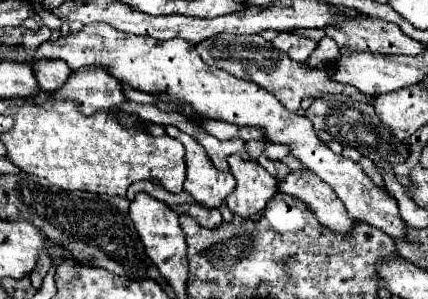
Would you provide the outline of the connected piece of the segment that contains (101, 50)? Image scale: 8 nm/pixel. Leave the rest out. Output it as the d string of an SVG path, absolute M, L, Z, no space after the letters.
M90 24L84 26L80 32L70 32L66 38L58 38L54 42L44 42L32 60L38 62L42 58L64 60L72 70L98 66L108 70L114 78L142 90L142 92L168 92L172 98L186 100L190 106L196 108L198 114L204 118L224 120L238 126L256 126L266 132L266 138L272 142L288 144L290 152L314 174L318 174L326 184L334 188L338 198L344 202L348 216L354 220L368 222L384 234L392 238L406 240L406 224L400 218L398 202L390 196L384 188L376 186L368 174L362 170L358 162L352 162L340 154L334 154L324 142L316 138L316 132L306 116L296 112L288 112L274 94L266 92L258 84L244 82L234 78L232 74L208 66L196 54L196 48L182 38L174 40L156 40L150 36L136 36L126 34L120 30L112 30L108 24Z

